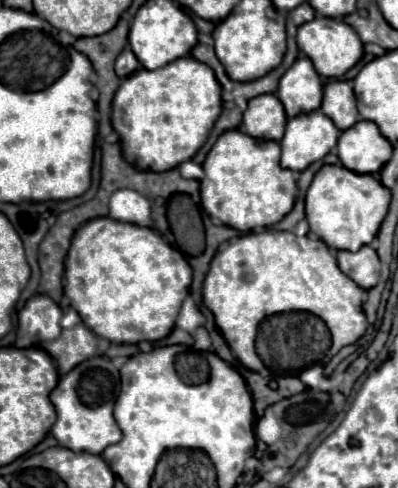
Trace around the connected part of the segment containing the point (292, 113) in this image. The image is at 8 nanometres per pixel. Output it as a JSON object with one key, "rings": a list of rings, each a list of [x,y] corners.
{"rings":[[[302,55],[294,61],[294,65],[280,79],[276,95],[282,101],[288,117],[296,117],[298,113],[310,113],[320,107],[322,77],[316,73],[308,57]]]}

